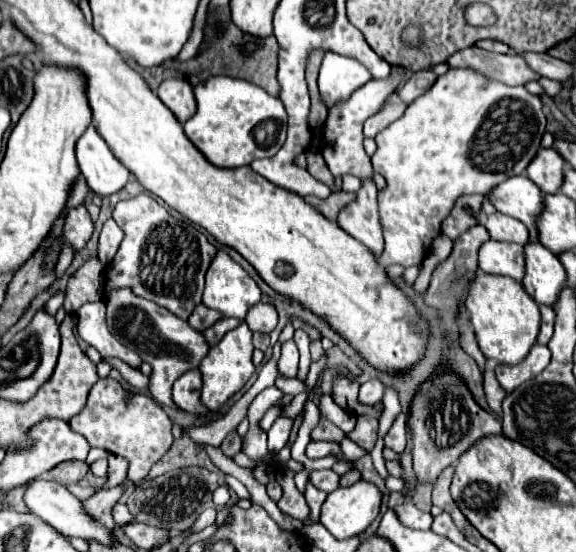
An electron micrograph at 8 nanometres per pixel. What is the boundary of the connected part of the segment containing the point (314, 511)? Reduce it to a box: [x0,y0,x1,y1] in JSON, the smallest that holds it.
[305,484,327,524]

